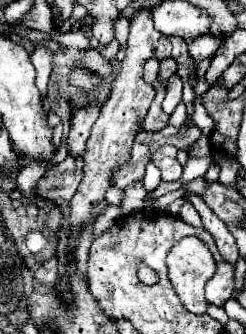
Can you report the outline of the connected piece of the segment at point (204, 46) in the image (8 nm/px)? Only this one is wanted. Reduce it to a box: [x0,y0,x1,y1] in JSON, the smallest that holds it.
[188,34,222,74]

